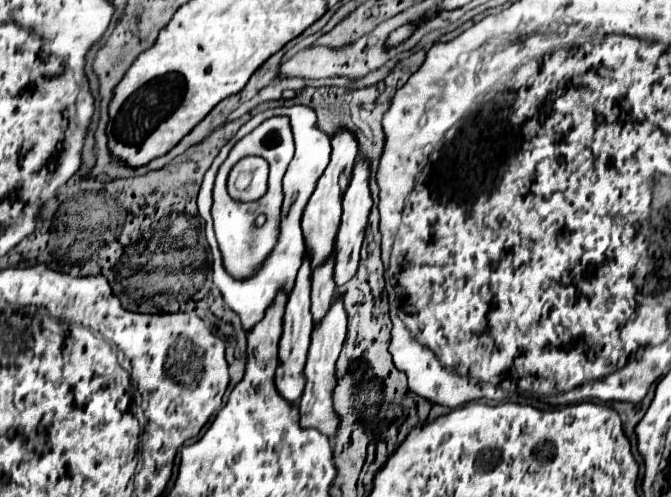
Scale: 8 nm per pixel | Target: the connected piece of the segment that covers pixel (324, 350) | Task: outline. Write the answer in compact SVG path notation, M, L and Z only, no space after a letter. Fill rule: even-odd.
M343 294L335 296L335 300L331 302L331 308L327 310L327 314L323 316L323 320L319 320L313 326L313 334L311 334L311 346L309 346L309 354L307 354L307 364L305 364L305 390L303 396L299 400L299 408L301 408L301 426L303 428L319 428L325 436L333 438L335 430L337 430L337 414L333 412L333 404L331 404L331 390L335 386L335 362L339 358L341 346L345 342L345 334L347 334L347 312L343 308Z

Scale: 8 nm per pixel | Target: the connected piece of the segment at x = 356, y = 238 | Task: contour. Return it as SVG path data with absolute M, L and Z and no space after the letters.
M363 158L357 160L357 164L353 168L351 184L343 196L343 216L341 216L341 226L337 232L337 242L335 242L335 252L337 252L335 282L337 282L337 286L343 286L345 282L349 282L355 276L357 266L359 266L359 252L361 252L369 212L373 208L373 198L371 198L371 190L369 190L369 176L371 176L371 164L367 164L367 160L363 160Z

